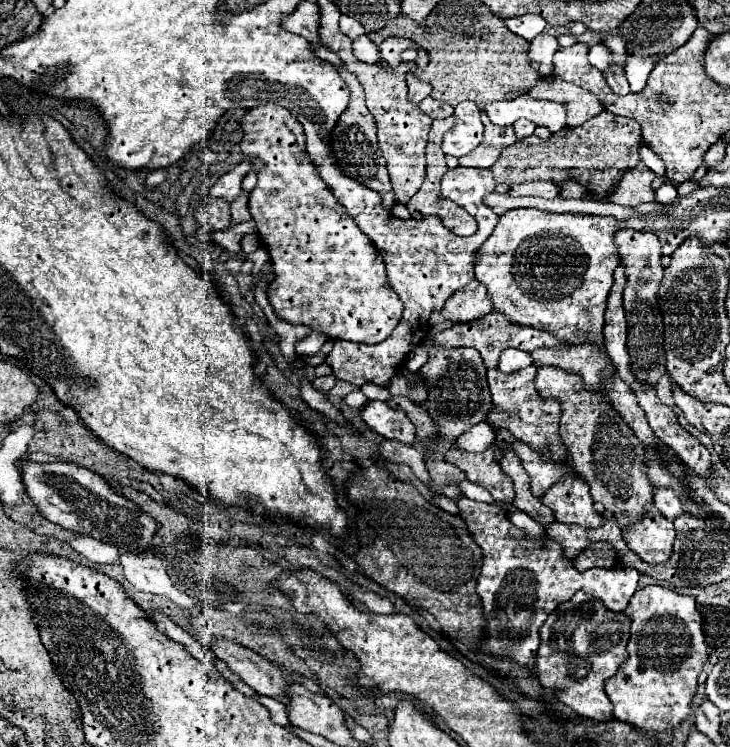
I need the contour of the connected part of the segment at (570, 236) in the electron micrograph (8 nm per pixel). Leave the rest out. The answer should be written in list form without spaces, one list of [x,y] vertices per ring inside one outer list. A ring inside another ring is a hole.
[[[510,209],[504,215],[500,215],[496,229],[486,239],[486,243],[482,243],[482,247],[478,249],[478,263],[474,265],[476,279],[486,285],[488,295],[490,295],[490,303],[494,305],[494,311],[506,315],[506,319],[510,319],[510,321],[514,321],[518,325],[530,325],[530,327],[536,327],[536,329],[554,331],[554,333],[560,335],[560,339],[570,341],[570,343],[594,343],[594,345],[602,345],[602,341],[604,341],[602,327],[604,327],[606,297],[608,297],[608,291],[610,291],[610,287],[614,283],[614,279],[612,279],[614,269],[620,263],[618,247],[614,247],[616,225],[618,225],[618,221],[614,217],[598,217],[598,215],[582,215],[582,213],[548,213],[548,211],[538,211],[538,209]],[[578,333],[586,333],[586,337],[580,339]]]

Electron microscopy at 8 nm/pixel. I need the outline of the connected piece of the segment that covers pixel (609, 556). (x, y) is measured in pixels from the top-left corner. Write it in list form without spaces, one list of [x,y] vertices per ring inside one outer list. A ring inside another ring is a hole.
[[[598,541],[598,543],[590,543],[572,563],[578,571],[586,571],[586,569],[592,569],[592,567],[614,569],[614,567],[622,565],[622,559],[610,543]]]

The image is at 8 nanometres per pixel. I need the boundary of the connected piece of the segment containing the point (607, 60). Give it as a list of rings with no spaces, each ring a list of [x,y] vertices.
[[[596,43],[594,47],[590,47],[588,61],[590,61],[596,69],[600,69],[600,71],[610,71],[610,69],[614,67],[614,63],[612,63],[612,53],[610,53],[610,49],[608,49],[606,45],[602,45],[602,43]]]

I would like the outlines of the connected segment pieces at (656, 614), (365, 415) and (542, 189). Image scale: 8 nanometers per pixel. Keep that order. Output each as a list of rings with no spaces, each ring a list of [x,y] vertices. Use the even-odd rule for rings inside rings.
[[[648,585],[632,595],[628,607],[624,609],[624,615],[630,619],[630,643],[626,647],[628,657],[626,663],[622,663],[622,667],[616,671],[616,675],[606,681],[606,693],[614,705],[614,717],[640,731],[674,729],[692,713],[698,675],[710,659],[710,645],[706,643],[702,631],[702,615],[698,611],[696,599],[660,585]]]
[[[382,401],[366,403],[360,411],[360,417],[370,429],[378,431],[386,439],[396,439],[408,445],[414,443],[414,425],[408,421],[408,417]]]
[[[536,181],[536,183],[522,183],[510,187],[512,197],[544,197],[544,199],[558,199],[560,189],[550,181]]]

